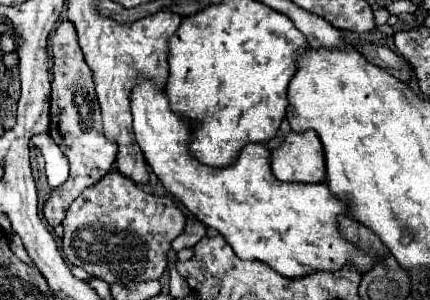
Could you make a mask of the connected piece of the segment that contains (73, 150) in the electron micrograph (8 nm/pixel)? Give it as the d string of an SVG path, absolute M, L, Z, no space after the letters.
M69 20L61 22L59 28L51 36L53 50L53 82L51 82L51 126L49 136L59 146L63 156L69 160L69 178L63 186L55 188L43 208L43 216L49 226L59 226L63 222L71 206L71 202L89 186L99 182L115 162L117 146L103 136L101 126L101 110L95 98L93 74L87 62L83 60L83 52L77 44L75 28Z

